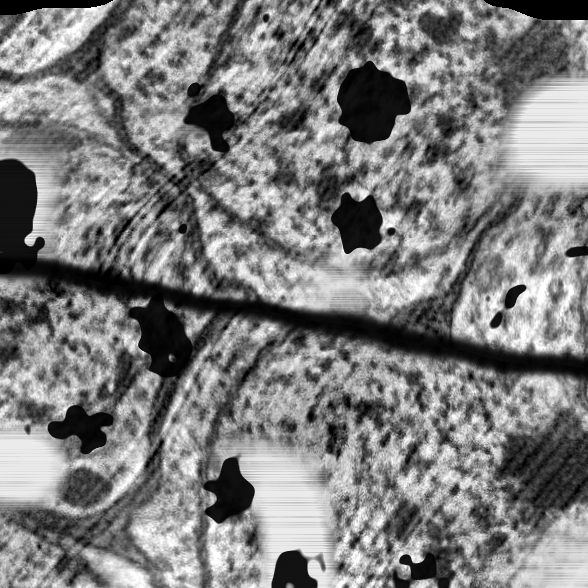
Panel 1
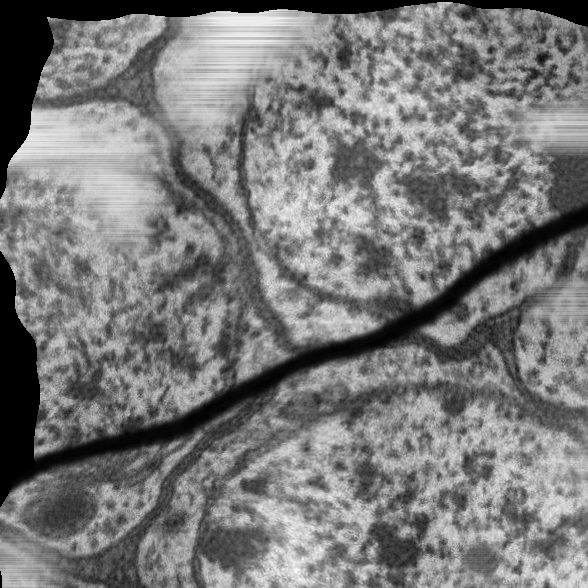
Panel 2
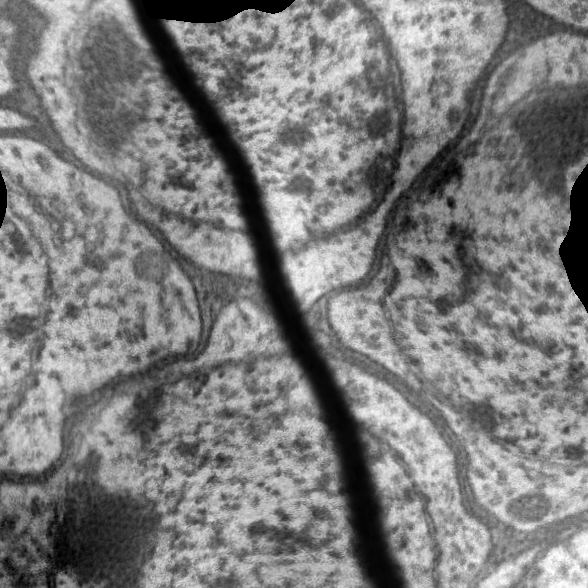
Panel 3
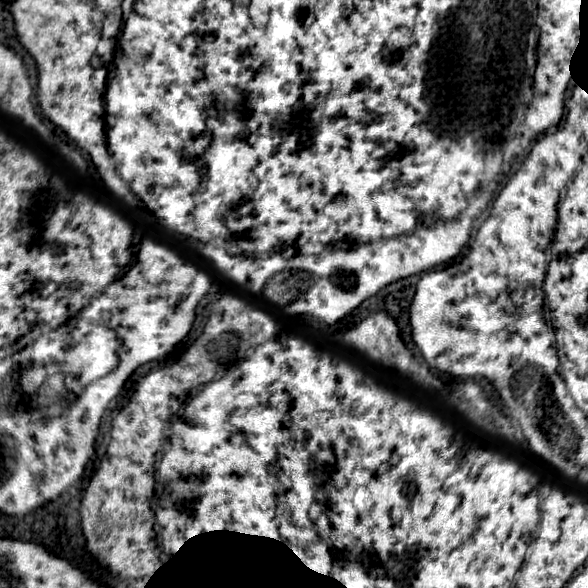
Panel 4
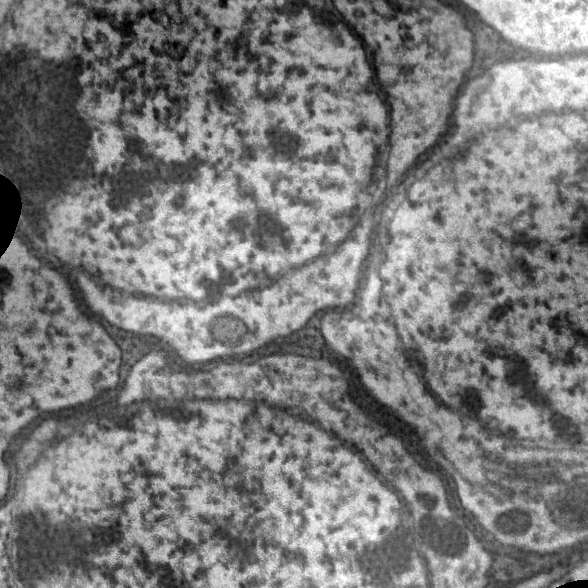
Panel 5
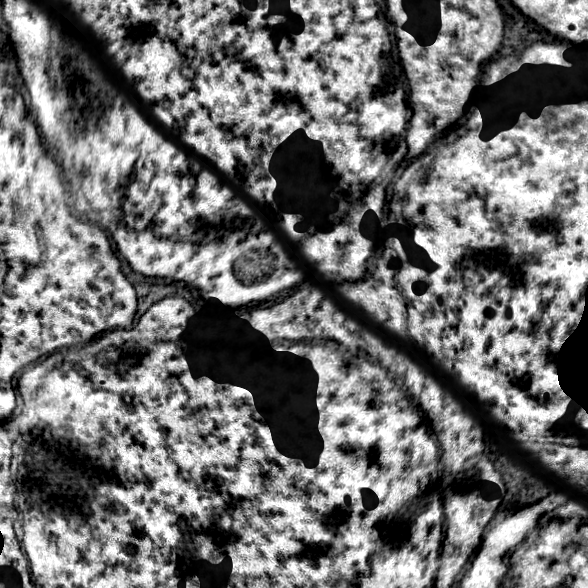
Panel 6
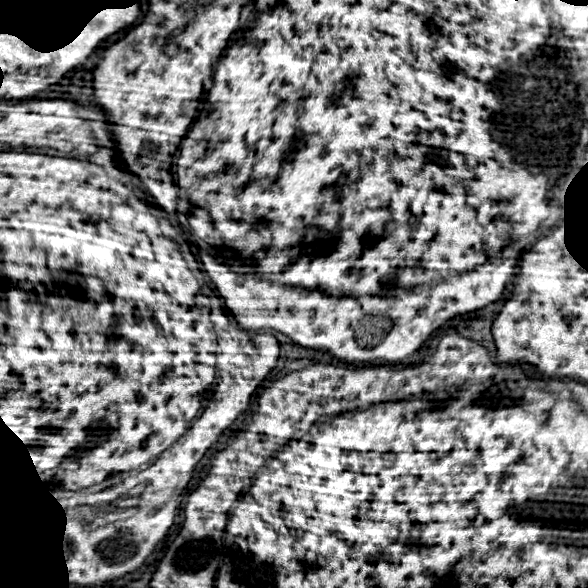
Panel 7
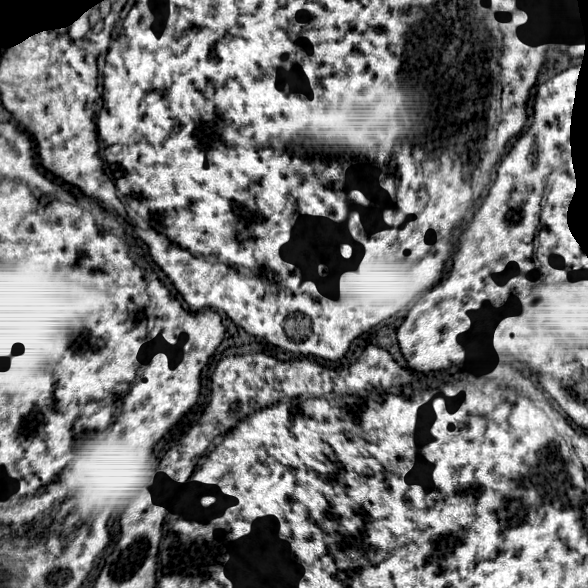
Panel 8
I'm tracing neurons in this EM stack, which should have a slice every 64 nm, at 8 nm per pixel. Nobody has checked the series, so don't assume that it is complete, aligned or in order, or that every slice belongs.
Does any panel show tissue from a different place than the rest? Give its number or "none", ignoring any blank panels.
none

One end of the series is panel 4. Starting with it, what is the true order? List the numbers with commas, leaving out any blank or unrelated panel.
4, 2, 8, 5, 7, 6, 1, 3

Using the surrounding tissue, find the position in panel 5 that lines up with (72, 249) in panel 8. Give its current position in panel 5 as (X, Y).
(444, 214)

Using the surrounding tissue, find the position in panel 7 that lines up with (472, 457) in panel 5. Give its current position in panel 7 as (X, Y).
(157, 486)

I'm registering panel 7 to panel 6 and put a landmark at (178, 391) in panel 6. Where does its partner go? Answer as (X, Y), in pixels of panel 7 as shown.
(437, 441)

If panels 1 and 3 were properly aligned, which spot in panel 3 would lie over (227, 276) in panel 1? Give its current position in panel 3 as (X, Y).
(345, 286)

